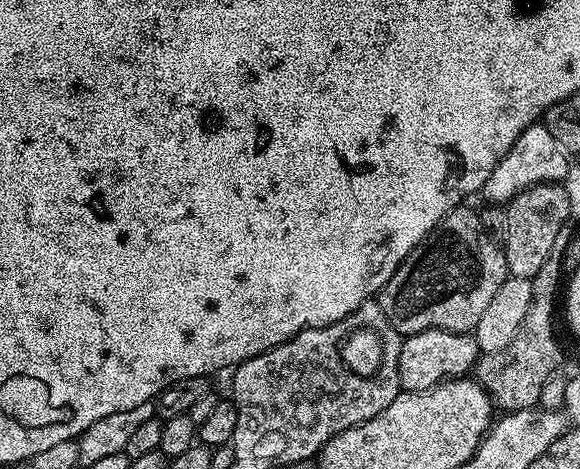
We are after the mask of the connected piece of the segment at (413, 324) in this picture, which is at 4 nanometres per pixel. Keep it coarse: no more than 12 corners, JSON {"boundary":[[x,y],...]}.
{"boundary":[[451,208],[380,289],[401,337],[471,333],[508,279],[480,212]]}

